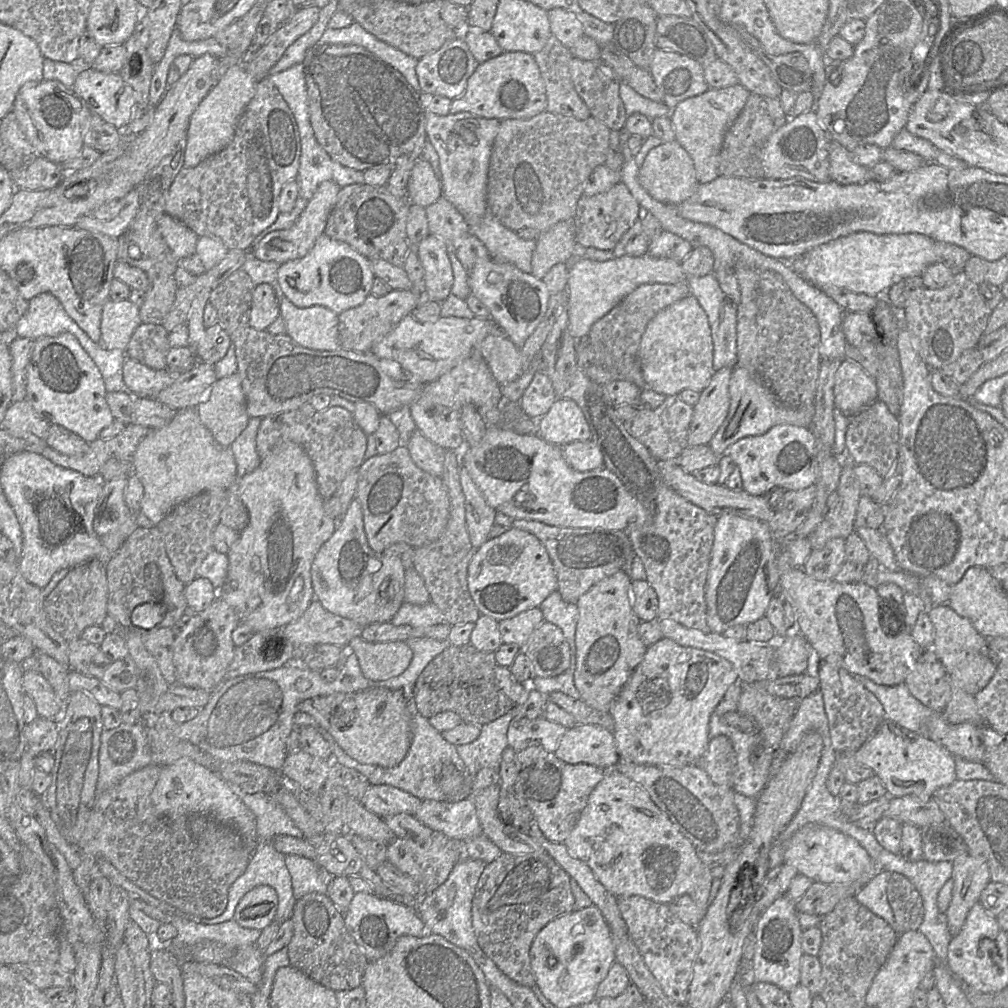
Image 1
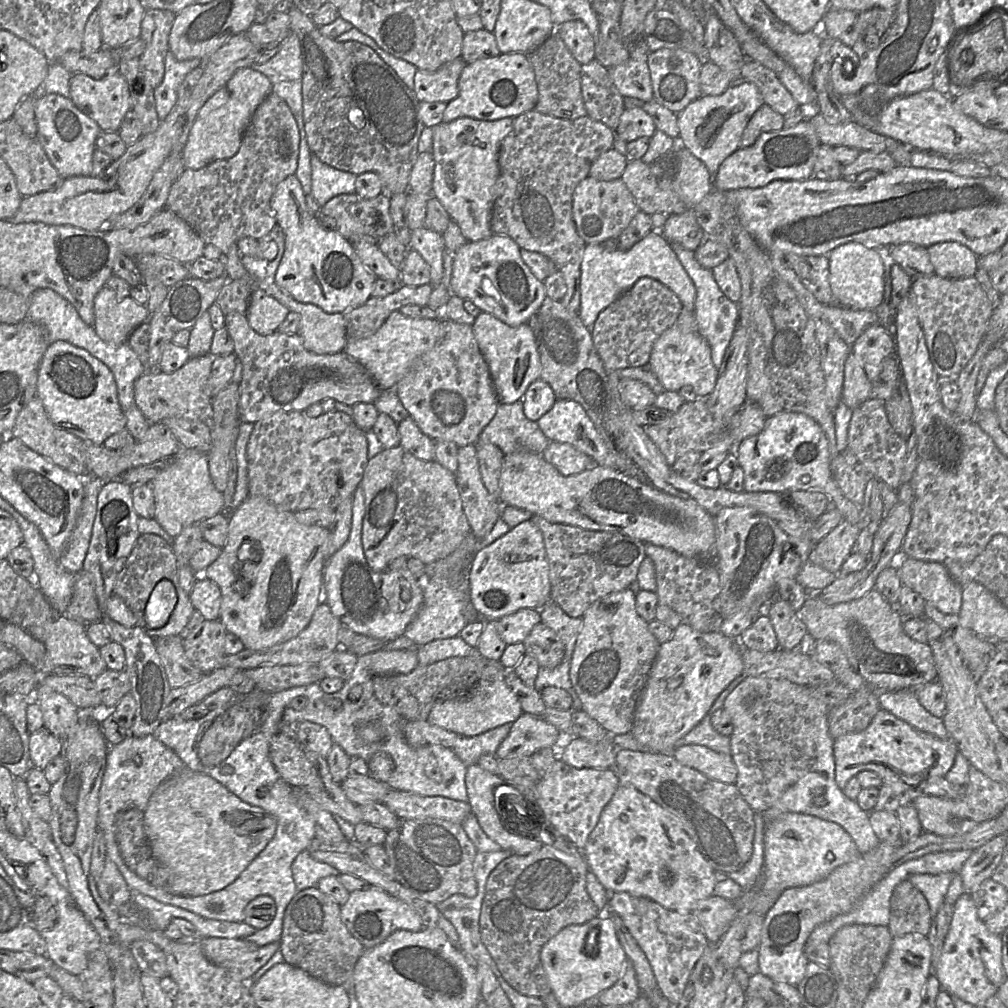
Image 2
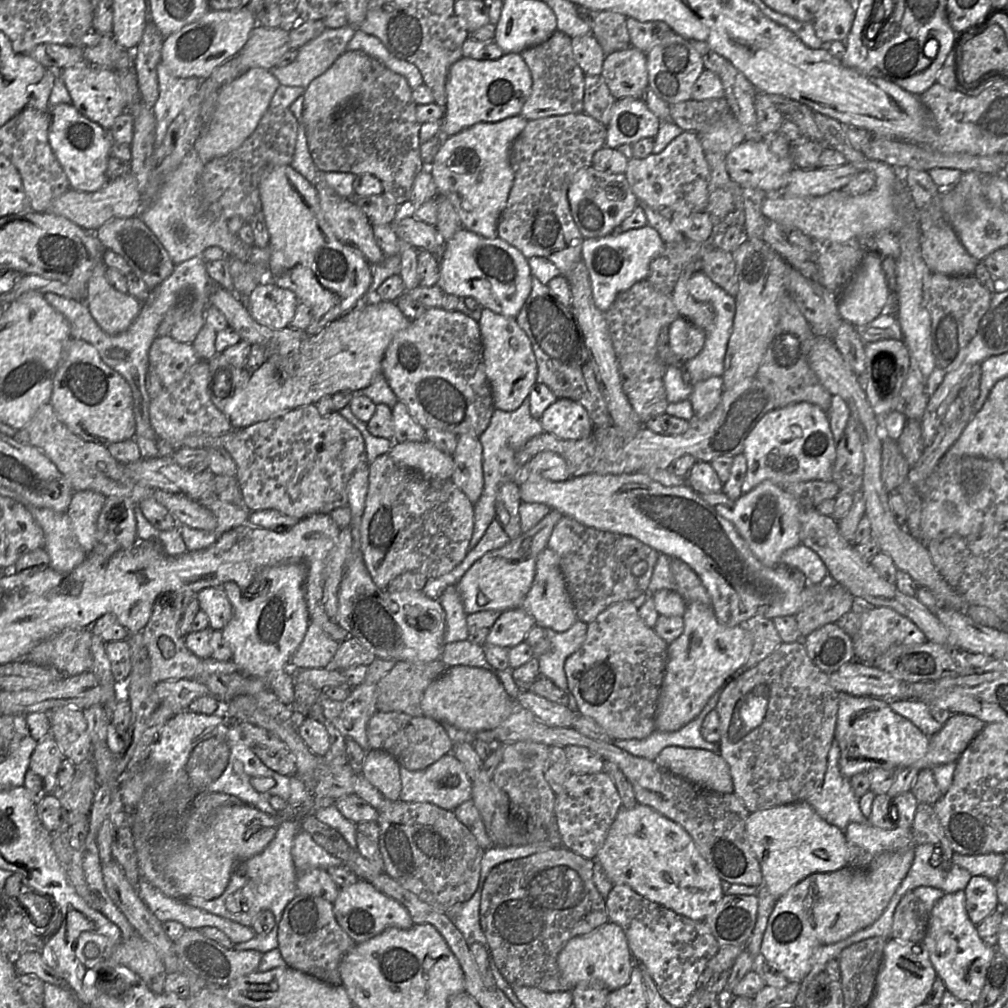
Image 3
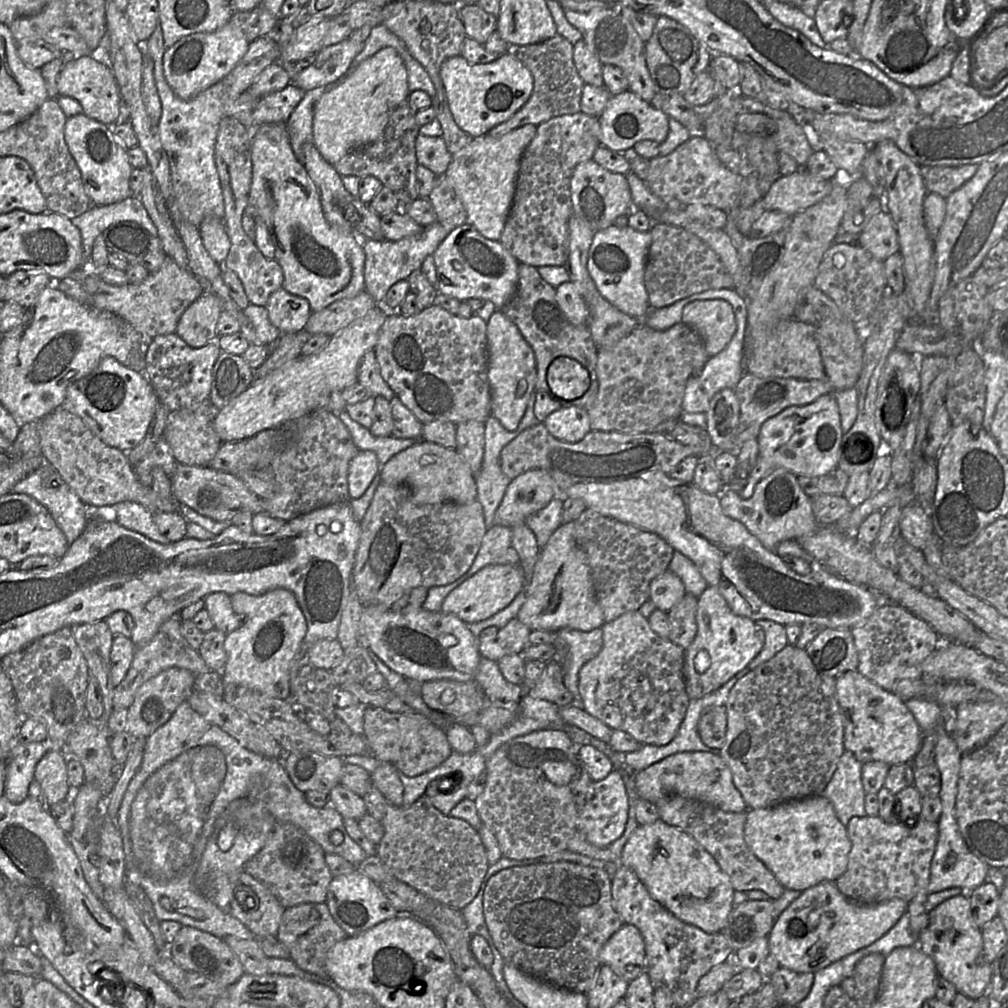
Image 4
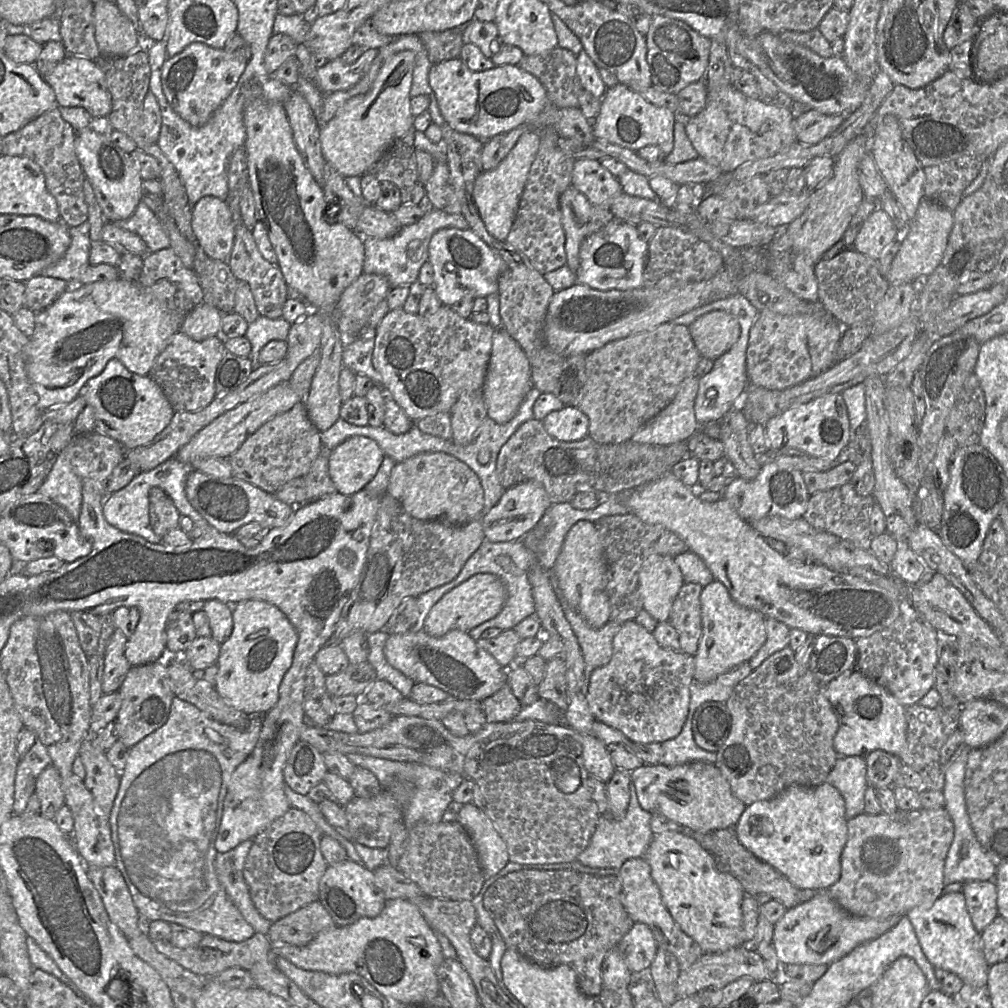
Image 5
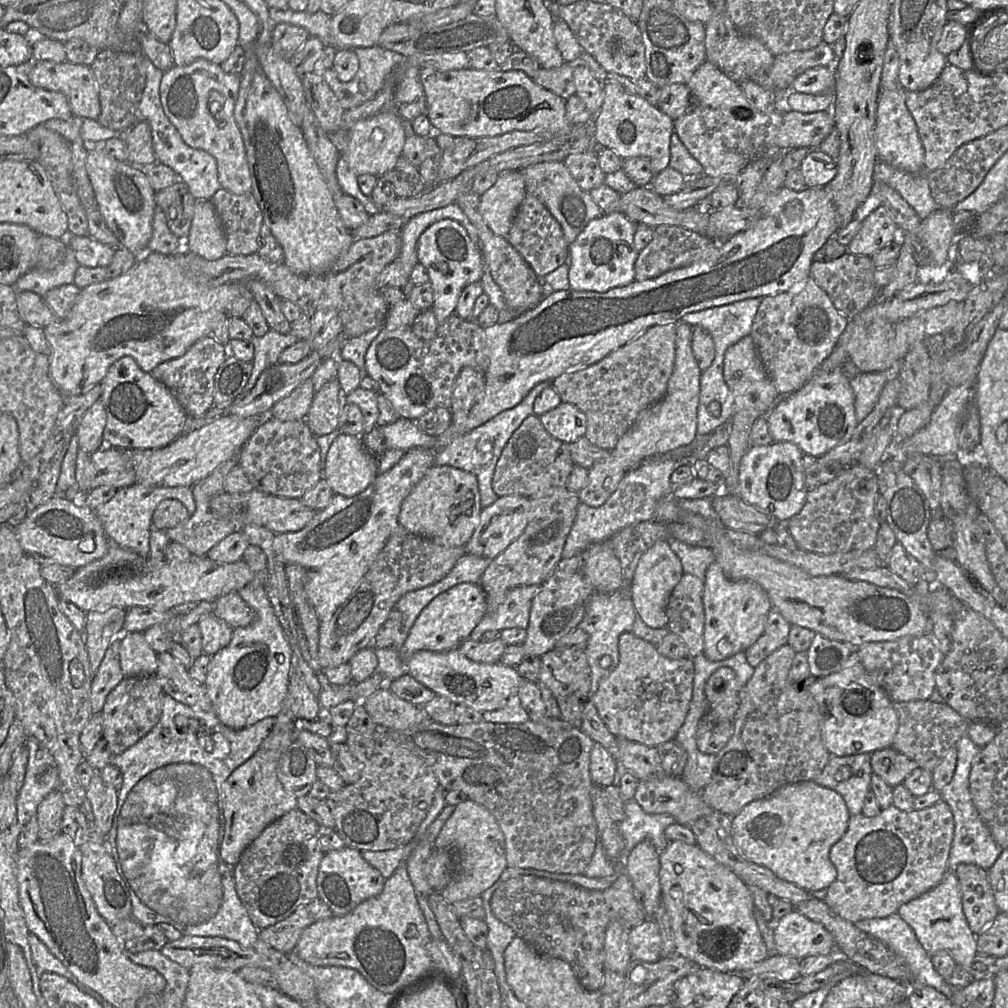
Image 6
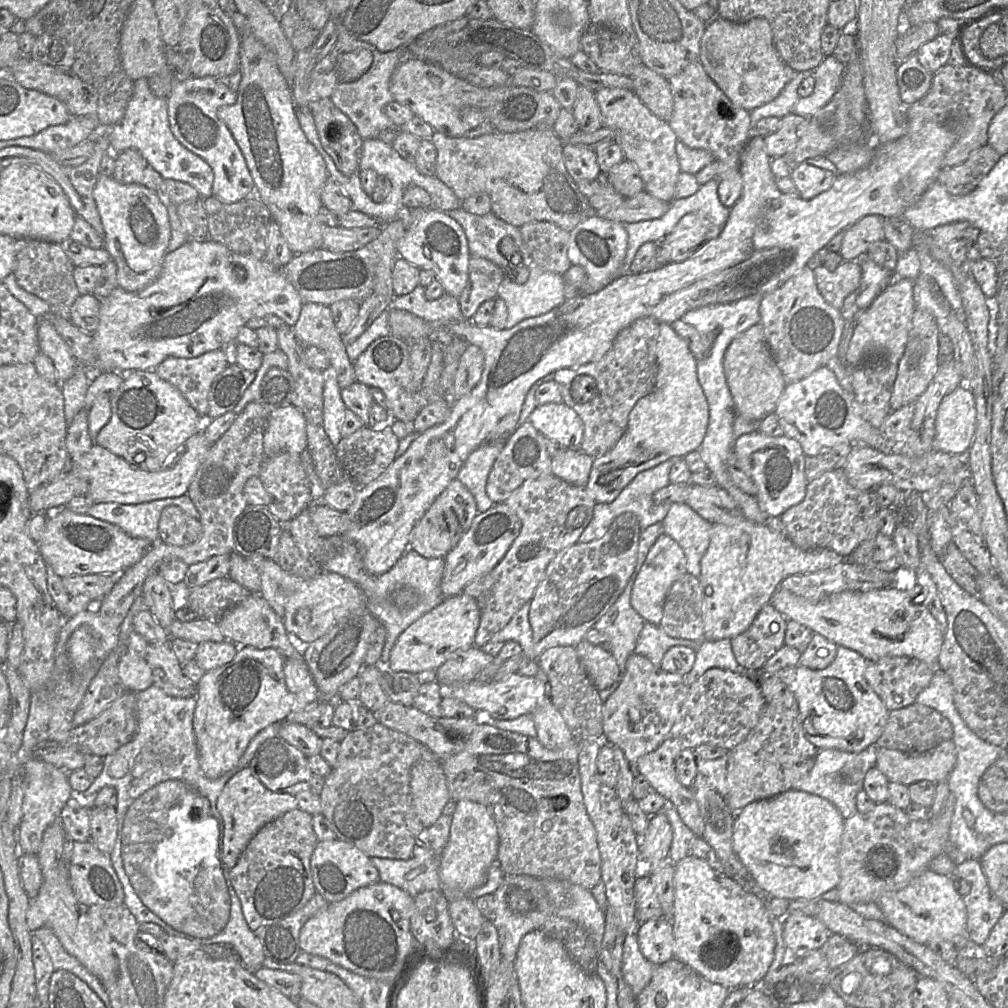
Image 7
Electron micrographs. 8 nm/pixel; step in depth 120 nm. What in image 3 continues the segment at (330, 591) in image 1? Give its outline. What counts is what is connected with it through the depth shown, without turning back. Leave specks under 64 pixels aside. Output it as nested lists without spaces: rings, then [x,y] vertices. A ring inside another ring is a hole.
[[[367,461],[361,463],[352,474],[348,482],[348,507],[351,511],[351,534],[352,534],[352,552],[347,561],[346,570],[338,591],[338,611],[335,622],[344,628],[349,637],[357,639],[365,648],[372,652],[376,658],[393,661],[409,661],[409,662],[430,662],[440,658],[443,650],[444,634],[446,629],[445,611],[438,602],[425,596],[423,591],[412,589],[403,589],[399,591],[389,591],[378,588],[363,561],[360,542],[361,519],[365,507],[366,495],[369,487],[369,463]],[[435,609],[435,626],[424,630],[424,623],[429,620],[428,612]]]

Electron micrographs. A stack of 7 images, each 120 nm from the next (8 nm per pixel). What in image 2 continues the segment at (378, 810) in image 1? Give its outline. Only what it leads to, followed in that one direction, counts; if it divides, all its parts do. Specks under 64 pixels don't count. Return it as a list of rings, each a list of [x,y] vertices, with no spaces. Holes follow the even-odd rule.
[[[370,775],[364,777],[347,777],[340,787],[349,801],[355,805],[382,802],[384,796],[392,790],[386,783]]]

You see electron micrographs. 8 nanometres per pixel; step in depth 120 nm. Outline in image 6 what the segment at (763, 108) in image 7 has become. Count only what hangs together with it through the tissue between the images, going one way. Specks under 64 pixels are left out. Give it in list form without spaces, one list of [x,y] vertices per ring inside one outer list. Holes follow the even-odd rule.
[[[824,41],[809,50],[775,55],[770,69],[770,90],[784,99],[791,91],[792,82],[798,75],[810,68],[827,66],[834,57],[832,46]]]

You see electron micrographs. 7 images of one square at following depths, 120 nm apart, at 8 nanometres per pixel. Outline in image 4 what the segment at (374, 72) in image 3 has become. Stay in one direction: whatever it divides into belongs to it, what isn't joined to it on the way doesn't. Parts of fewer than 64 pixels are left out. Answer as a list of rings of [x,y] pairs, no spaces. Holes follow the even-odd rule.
[[[407,100],[391,112],[387,126],[379,139],[367,146],[350,151],[333,167],[341,176],[376,177],[383,186],[396,194],[403,206],[407,206],[419,198],[416,178],[418,166],[416,139],[419,135],[419,127],[416,122],[416,110]]]

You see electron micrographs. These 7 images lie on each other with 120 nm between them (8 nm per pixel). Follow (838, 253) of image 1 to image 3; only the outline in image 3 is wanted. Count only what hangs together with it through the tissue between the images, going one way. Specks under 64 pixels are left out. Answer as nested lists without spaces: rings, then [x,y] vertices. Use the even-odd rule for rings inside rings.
[[[866,252],[849,285],[839,294],[838,312],[852,325],[866,325],[882,314],[888,299],[888,286],[882,257]]]

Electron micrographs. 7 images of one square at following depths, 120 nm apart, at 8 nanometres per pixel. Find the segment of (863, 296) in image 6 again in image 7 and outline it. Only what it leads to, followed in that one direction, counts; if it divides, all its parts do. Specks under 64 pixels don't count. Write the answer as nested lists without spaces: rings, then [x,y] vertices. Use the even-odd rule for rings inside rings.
[[[844,260],[834,270],[818,266],[813,271],[820,294],[838,310],[845,298],[860,286],[862,270],[859,262],[854,260]]]

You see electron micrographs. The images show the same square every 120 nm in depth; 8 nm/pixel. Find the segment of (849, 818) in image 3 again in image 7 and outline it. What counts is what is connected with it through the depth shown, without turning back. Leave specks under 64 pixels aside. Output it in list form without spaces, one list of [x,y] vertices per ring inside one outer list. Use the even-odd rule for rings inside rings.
[[[872,744],[865,750],[851,753],[836,749],[818,750],[815,764],[810,773],[793,785],[793,789],[825,798],[831,802],[847,820],[857,812],[856,796],[863,789],[866,773],[876,766],[877,753],[880,748]]]

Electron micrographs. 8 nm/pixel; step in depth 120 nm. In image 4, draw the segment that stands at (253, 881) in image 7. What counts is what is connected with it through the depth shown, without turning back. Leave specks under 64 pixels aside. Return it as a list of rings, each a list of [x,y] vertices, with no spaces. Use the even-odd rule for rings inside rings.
[[[276,822],[263,848],[244,863],[242,871],[264,883],[283,907],[303,903],[325,903],[333,878],[321,846],[290,823]]]

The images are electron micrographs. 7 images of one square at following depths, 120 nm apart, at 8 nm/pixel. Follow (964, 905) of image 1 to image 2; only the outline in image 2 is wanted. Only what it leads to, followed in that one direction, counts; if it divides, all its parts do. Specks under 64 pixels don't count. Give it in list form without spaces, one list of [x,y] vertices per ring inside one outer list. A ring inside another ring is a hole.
[[[1007,834],[998,835],[972,850],[959,871],[965,893],[971,894],[984,880],[991,878],[1002,859],[1006,840]]]

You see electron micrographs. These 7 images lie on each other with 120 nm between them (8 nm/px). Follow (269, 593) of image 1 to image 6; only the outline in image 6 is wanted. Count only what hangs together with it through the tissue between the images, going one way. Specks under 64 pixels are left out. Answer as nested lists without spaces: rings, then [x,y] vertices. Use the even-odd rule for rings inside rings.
[[[266,572],[257,574],[253,581],[239,590],[243,600],[255,612],[255,620],[249,626],[233,629],[230,643],[210,658],[204,683],[217,718],[222,724],[234,730],[242,730],[265,718],[277,716],[289,689],[291,648],[267,596]]]

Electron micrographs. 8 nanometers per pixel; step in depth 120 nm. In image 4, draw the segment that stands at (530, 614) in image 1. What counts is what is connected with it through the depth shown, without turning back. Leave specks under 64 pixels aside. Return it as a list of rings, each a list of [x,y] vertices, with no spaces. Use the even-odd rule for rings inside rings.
[[[518,617],[512,618],[500,628],[494,637],[479,641],[479,652],[482,657],[498,661],[508,654],[521,654],[528,644],[531,630]]]

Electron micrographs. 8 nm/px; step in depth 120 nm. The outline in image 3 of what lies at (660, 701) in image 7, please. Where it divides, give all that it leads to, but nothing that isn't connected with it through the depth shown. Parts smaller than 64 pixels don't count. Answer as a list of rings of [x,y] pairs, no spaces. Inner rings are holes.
[[[633,600],[608,606],[587,625],[582,646],[565,661],[564,670],[575,696],[578,714],[599,724],[614,739],[644,739],[655,731],[654,719],[668,661],[668,644],[640,618]]]

